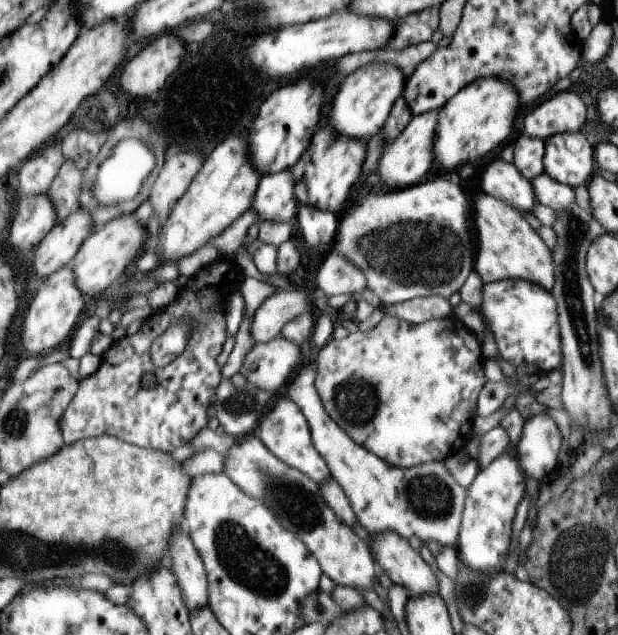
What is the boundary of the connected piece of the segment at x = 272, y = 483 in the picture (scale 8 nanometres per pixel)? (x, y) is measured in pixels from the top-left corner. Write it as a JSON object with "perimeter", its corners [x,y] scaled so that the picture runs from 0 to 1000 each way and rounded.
{"perimeter":[[[414,680],[400,683],[366,710],[359,745],[405,784],[419,787],[469,839],[476,839],[511,880],[518,901],[542,921],[584,931],[602,929],[608,899],[594,857],[579,849],[571,833],[547,820],[534,798],[518,783],[516,767],[485,742],[461,732],[421,696]]]}

